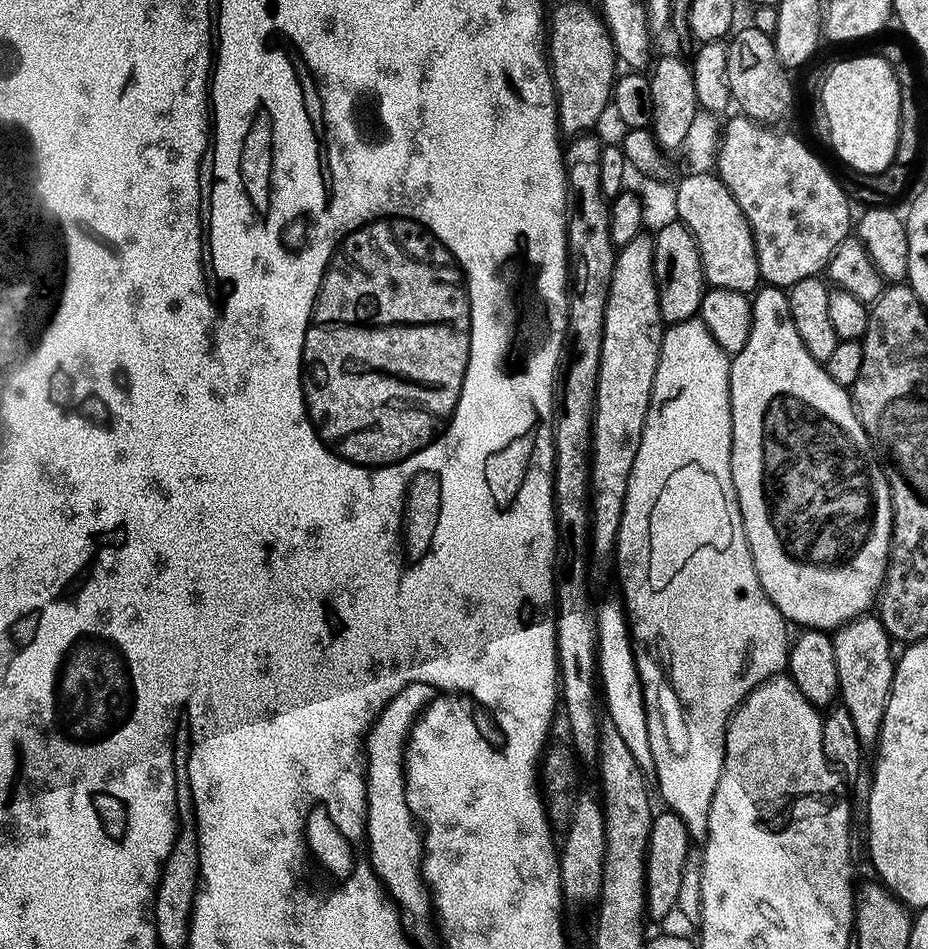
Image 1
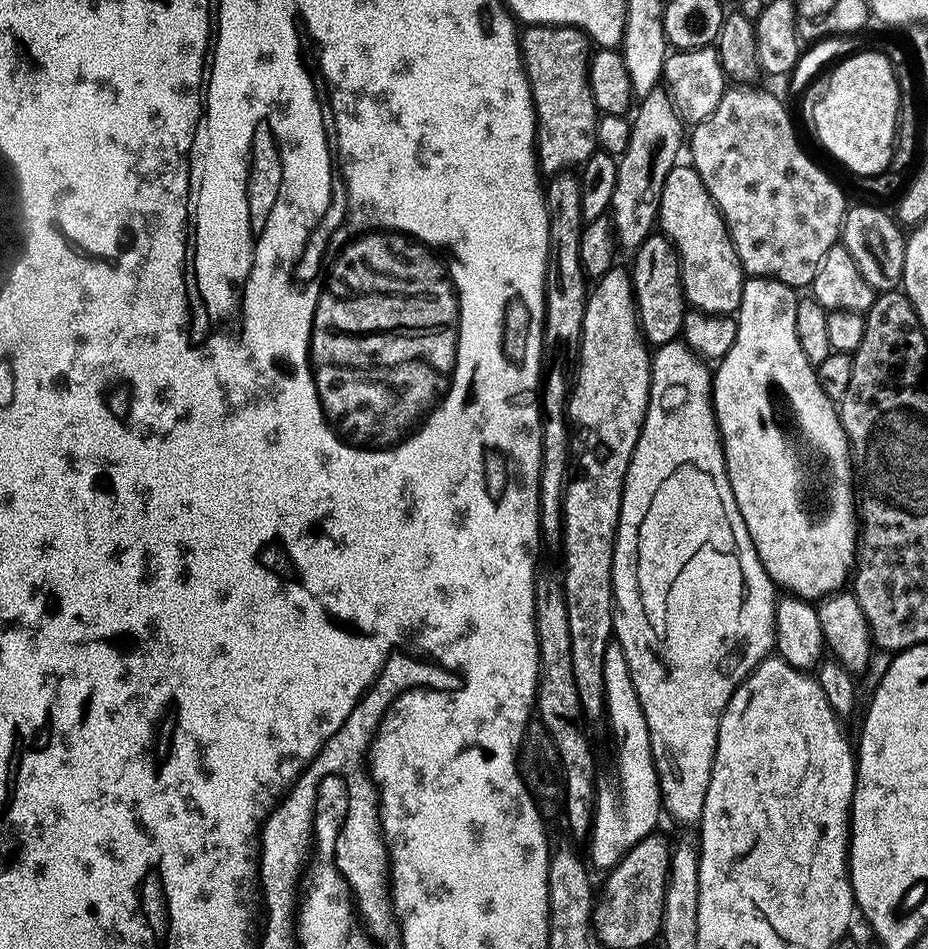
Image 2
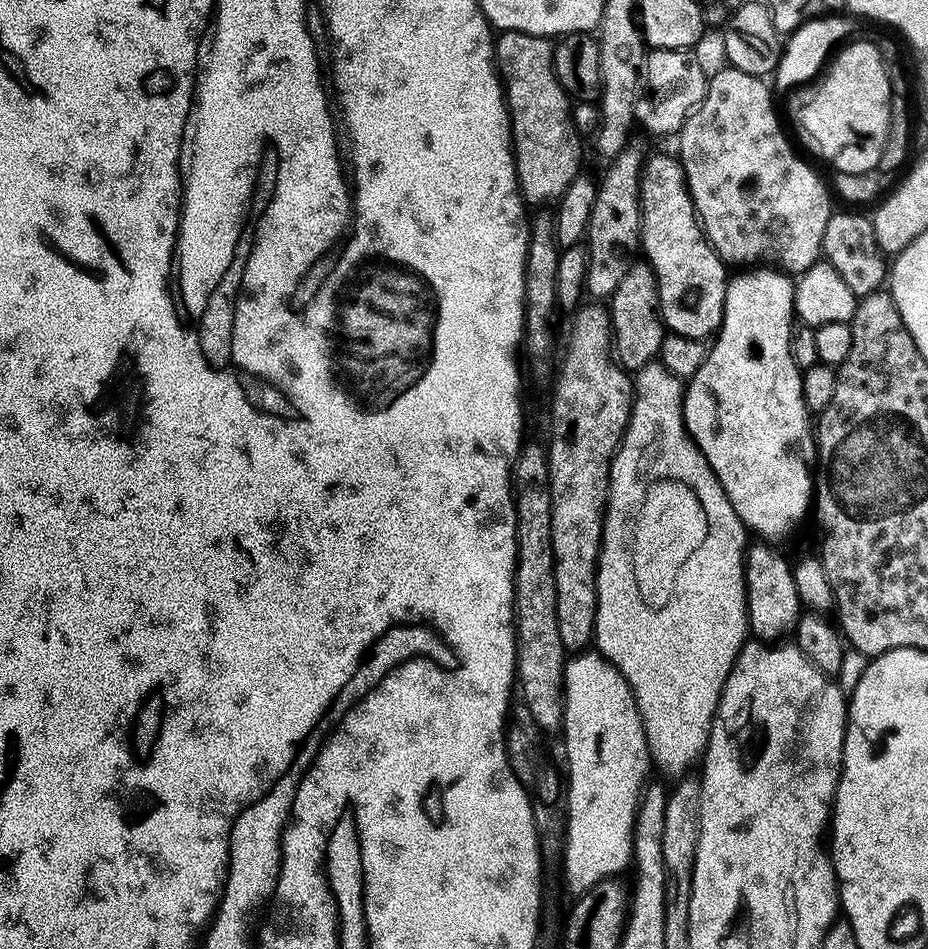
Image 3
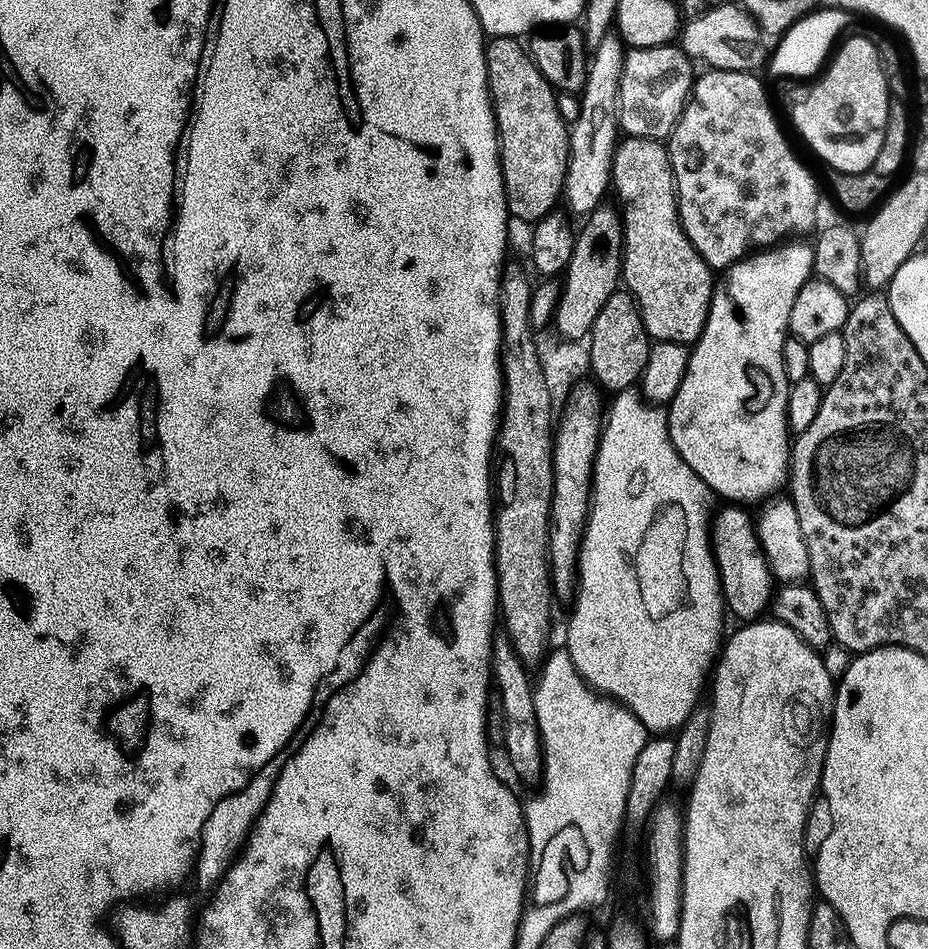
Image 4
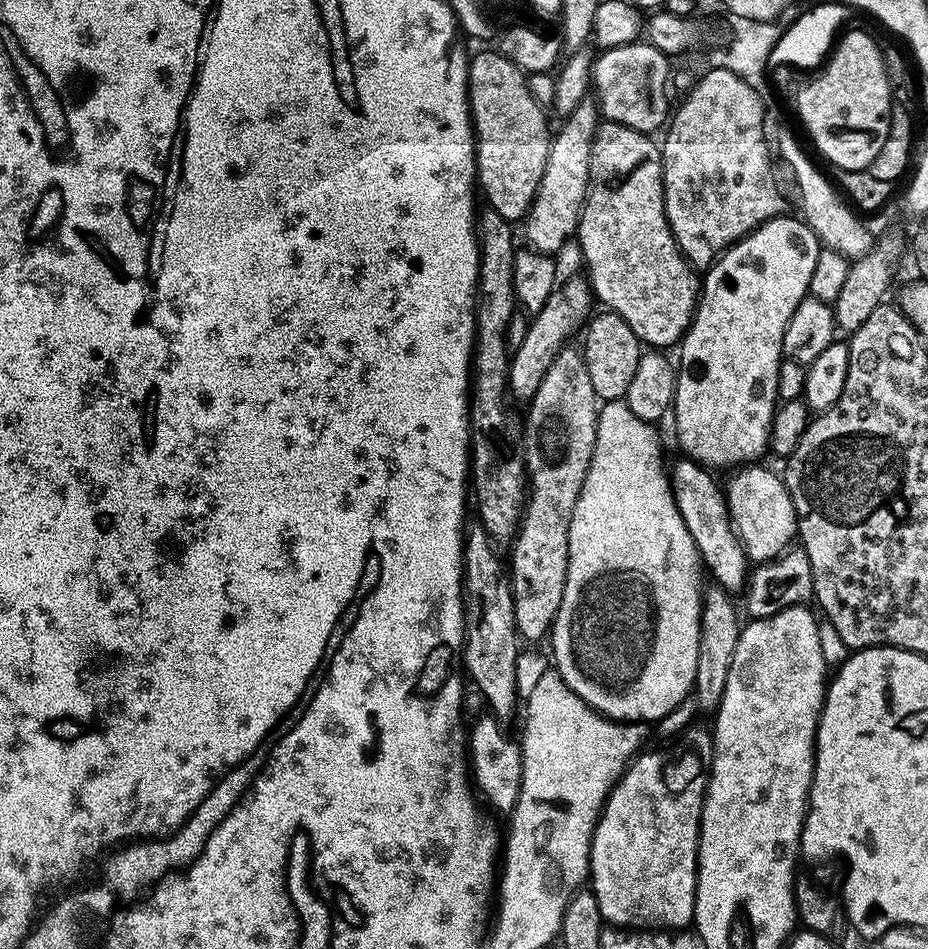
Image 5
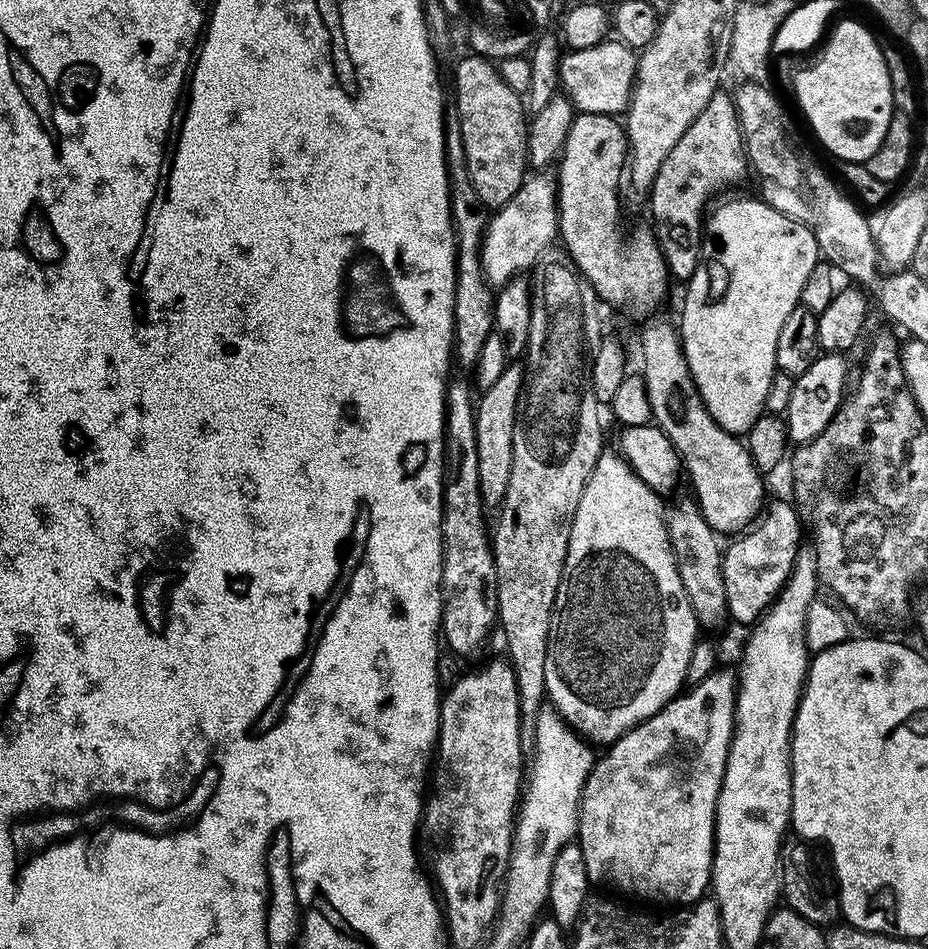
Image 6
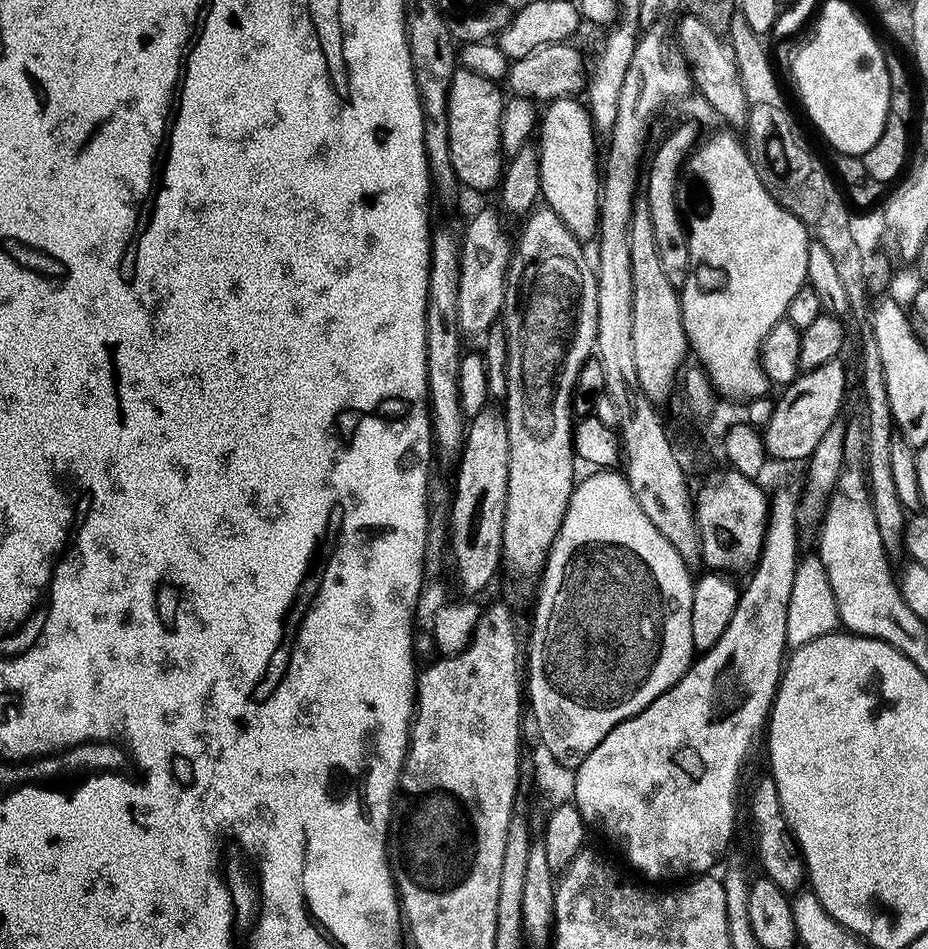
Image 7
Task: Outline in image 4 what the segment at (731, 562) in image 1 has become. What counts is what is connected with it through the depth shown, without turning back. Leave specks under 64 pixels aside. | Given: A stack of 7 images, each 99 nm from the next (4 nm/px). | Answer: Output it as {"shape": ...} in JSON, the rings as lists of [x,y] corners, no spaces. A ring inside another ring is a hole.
{"shape":[[[635,387],[615,393],[611,399],[602,420],[600,445],[592,467],[592,502],[588,509],[588,520],[584,523],[584,536],[580,539],[580,555],[576,561],[578,583],[571,601],[572,613],[568,616],[566,647],[578,674],[597,693],[626,705],[644,723],[649,733],[672,734],[683,726],[691,712],[701,703],[700,691],[703,688],[705,691],[709,683],[710,673],[718,659],[722,637],[725,635],[726,605],[710,539],[710,493],[702,478],[698,478],[698,474],[694,474],[690,466],[686,466],[678,450],[674,450],[674,442],[668,433],[668,414],[659,403],[649,403]]]}

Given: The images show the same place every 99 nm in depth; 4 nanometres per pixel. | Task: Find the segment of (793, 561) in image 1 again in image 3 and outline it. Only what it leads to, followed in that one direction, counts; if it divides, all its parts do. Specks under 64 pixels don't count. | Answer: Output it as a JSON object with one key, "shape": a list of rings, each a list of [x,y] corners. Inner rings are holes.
{"shape":[[[768,266],[741,272],[741,276],[733,275],[728,281],[724,320],[707,349],[705,361],[684,389],[684,426],[720,479],[745,529],[757,532],[757,537],[765,541],[777,542],[799,526],[812,504],[812,463],[817,463],[818,449],[814,420],[802,388],[804,377],[792,353],[796,293],[793,277]]]}

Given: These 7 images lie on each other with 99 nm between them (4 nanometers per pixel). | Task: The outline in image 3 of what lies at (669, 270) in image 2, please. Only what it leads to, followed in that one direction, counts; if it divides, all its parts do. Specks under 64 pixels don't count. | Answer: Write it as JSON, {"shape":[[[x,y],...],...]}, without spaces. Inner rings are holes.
{"shape":[[[637,262],[626,270],[626,278],[610,297],[612,317],[612,347],[621,368],[639,370],[659,357],[666,335],[664,319],[660,317],[660,295],[656,285],[656,274],[647,262]]]}

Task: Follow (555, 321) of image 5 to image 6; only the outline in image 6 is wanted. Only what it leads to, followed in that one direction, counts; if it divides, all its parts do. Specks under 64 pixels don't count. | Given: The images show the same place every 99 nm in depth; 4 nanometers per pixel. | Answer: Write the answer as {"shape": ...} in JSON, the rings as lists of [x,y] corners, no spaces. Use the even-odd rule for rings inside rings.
{"shape":[[[509,363],[502,370],[501,377],[494,382],[494,386],[481,391],[474,404],[480,497],[484,504],[488,506],[491,506],[491,504],[492,506],[499,506],[504,501],[506,486],[510,482],[514,422],[516,421],[518,398],[524,385],[524,374],[525,371],[519,363]]]}

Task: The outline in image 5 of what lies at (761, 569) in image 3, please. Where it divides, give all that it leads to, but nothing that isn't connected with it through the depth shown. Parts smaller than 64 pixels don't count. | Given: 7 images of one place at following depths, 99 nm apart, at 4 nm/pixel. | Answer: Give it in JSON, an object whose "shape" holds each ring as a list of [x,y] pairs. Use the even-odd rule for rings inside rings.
{"shape":[[[679,458],[669,469],[669,484],[675,504],[682,514],[690,536],[694,538],[697,555],[703,567],[712,571],[713,580],[719,587],[730,594],[741,591],[746,584],[750,562],[740,544],[732,523],[728,517],[727,499],[712,478],[713,473],[690,458]]]}

